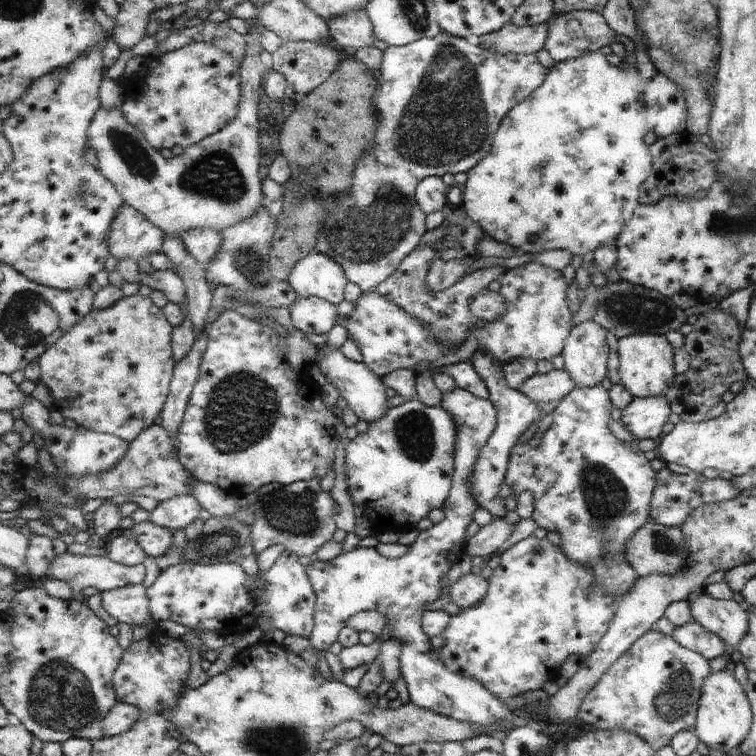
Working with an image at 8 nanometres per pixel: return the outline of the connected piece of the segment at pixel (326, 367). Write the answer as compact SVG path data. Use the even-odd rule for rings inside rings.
M323 346L316 348L314 363L327 378L328 382L334 385L339 395L347 402L357 418L364 420L366 424L373 424L383 418L383 414L389 412L389 396L387 388L381 377L374 374L364 363L357 363L349 360L339 348Z

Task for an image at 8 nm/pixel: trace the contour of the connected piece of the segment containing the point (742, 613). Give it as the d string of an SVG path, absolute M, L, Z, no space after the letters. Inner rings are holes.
M700 591L696 597L687 599L693 621L703 630L715 634L723 644L737 652L749 624L746 605L731 600L714 600Z

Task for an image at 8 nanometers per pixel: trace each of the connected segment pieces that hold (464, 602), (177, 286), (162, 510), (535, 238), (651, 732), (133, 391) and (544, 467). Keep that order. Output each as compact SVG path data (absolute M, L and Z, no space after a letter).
M468 573L450 585L448 596L461 609L471 608L487 596L489 588L491 584L483 576Z
M157 270L151 274L141 273L141 284L163 292L171 303L180 308L188 302L187 286L173 270Z
M191 495L162 501L150 512L150 522L171 531L185 530L199 519L203 506Z
M591 52L581 58L556 63L548 72L546 82L531 94L506 118L503 118L502 126L499 126L498 134L495 136L494 146L491 153L471 170L466 183L463 185L461 207L464 208L470 220L481 224L481 227L493 239L509 244L515 250L524 253L539 253L545 250L561 249L574 255L584 255L585 252L595 252L604 246L606 242L614 240L626 227L626 223L633 217L633 211L638 207L637 192L642 183L646 181L645 176L651 170L651 160L647 146L643 144L645 134L644 112L637 110L641 108L641 92L645 92L647 81L640 76L637 64L619 61L618 65L610 63L601 52Z
M650 629L603 674L588 698L583 700L578 721L585 727L593 729L623 730L627 734L638 735L643 742L649 743L653 750L658 752L669 745L673 734L680 731L693 731L701 686L709 674L707 660L679 646L670 636Z
M136 295L111 308L94 309L39 358L39 380L49 388L55 398L55 407L63 416L86 430L108 433L133 443L147 428L155 425L157 416L166 406L176 368L172 352L173 332L174 327L151 297Z
M600 384L594 388L575 388L554 412L554 423L542 438L541 446L529 448L529 440L519 438L508 464L506 484L515 496L527 491L533 493L531 518L535 524L546 532L556 532L562 541L561 550L567 558L579 566L591 568L603 590L617 600L638 581L634 568L627 562L626 544L649 521L657 475L643 452L634 451L611 434L607 424L612 408L609 392L603 390Z

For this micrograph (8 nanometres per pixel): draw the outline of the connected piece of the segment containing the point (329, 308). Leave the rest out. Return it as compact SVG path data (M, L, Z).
M300 298L290 308L294 327L304 334L328 334L337 325L338 306L321 298Z

